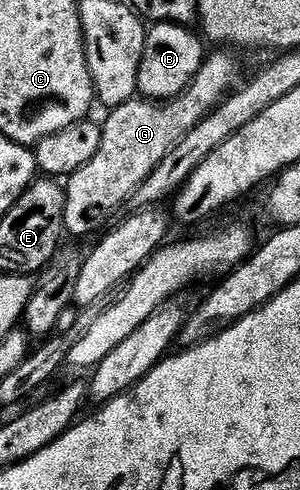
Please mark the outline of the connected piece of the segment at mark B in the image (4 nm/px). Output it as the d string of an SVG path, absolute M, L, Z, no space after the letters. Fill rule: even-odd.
M153 22L145 36L145 51L137 73L137 94L146 100L168 100L182 94L197 75L203 61L201 42L188 26Z

